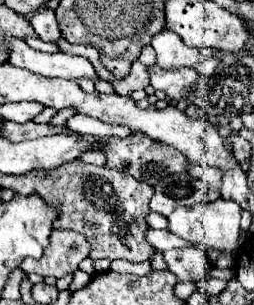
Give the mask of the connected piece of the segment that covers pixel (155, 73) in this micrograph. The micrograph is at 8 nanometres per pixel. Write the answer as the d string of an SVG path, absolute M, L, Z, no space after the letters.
M159 65L149 67L149 77L151 77L151 87L155 91L163 91L171 101L179 103L183 99L189 99L193 93L193 87L199 79L197 69L175 69L175 71L165 71Z

